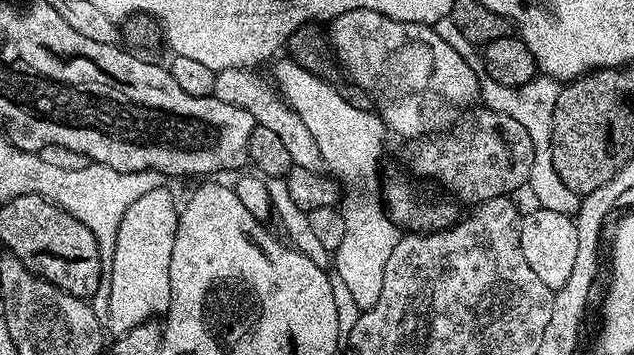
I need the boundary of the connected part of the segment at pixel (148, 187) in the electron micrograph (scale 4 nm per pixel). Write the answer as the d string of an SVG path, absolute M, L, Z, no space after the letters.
M90 162L83 169L58 169L49 166L49 181L29 181L29 187L17 187L21 195L42 195L57 203L71 217L83 221L91 233L95 233L95 241L103 253L111 253L116 246L116 234L119 233L120 221L134 201L153 189L166 186L167 176L158 171L132 171L123 173L119 169L111 169L102 163Z

